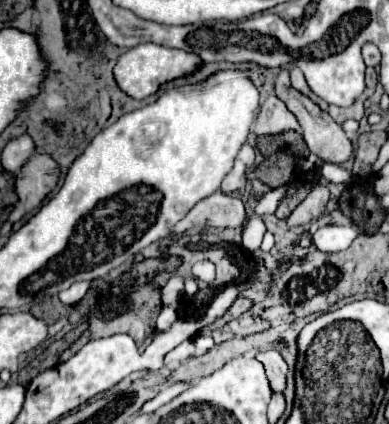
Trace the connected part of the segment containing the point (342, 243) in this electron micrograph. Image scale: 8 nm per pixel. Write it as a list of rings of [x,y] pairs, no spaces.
[[[324,226],[314,234],[312,240],[322,252],[340,252],[346,250],[358,234],[358,226]]]

